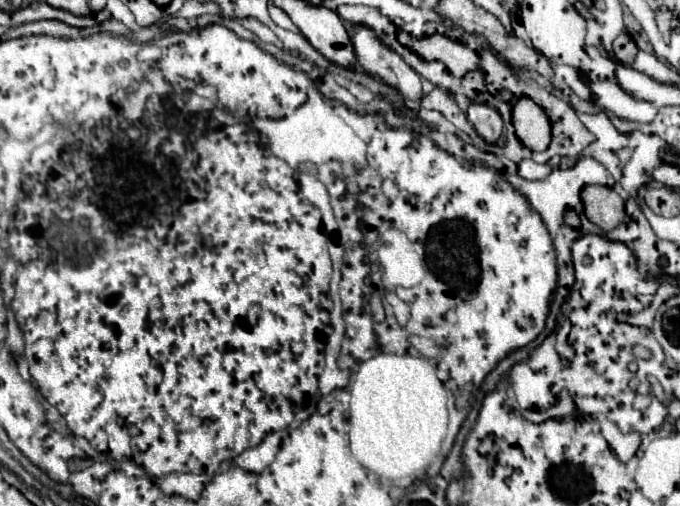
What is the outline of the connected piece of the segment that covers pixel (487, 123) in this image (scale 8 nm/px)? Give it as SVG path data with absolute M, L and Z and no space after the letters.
M468 105L468 121L486 143L498 143L502 137L502 117L490 105Z

